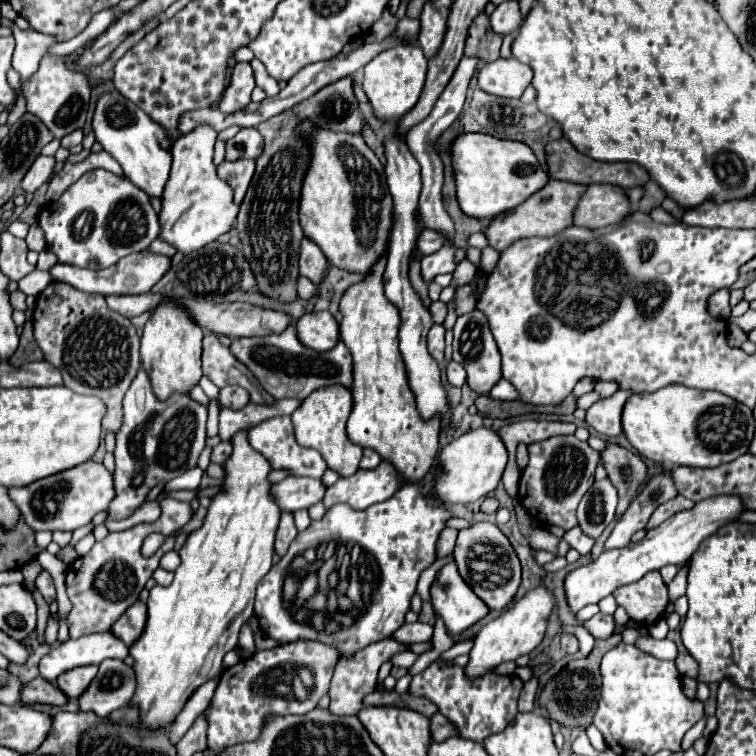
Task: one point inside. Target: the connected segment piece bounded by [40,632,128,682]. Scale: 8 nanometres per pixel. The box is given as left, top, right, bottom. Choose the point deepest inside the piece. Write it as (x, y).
(91, 648)

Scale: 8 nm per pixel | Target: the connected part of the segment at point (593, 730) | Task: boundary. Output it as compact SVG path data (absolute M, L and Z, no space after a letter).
M590 724L590 728L586 728L586 736L588 736L588 740L590 740L590 744L596 748L596 750L606 750L608 746L606 746L606 742L602 740L602 734L598 732L598 728L594 726L594 724Z

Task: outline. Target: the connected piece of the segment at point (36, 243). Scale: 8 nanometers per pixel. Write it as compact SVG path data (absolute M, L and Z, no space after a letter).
M32 224L32 226L30 226L30 232L28 232L28 236L26 236L26 244L28 244L30 250L36 250L36 252L40 252L40 250L46 248L46 240L44 240L42 230L38 228L38 224Z

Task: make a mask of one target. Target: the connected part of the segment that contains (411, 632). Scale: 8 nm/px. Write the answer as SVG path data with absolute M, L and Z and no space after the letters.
M414 622L414 624L404 624L402 628L398 628L398 632L394 632L394 640L402 642L402 644L412 644L412 642L430 642L432 640L432 626L430 624L422 624L422 622Z

